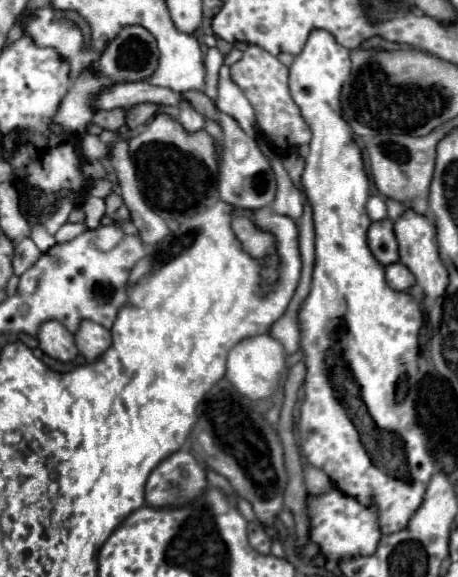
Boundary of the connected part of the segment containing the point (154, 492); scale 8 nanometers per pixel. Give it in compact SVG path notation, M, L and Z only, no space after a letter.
M177 450L149 474L145 500L149 506L183 506L197 498L205 486L205 470L195 456Z

